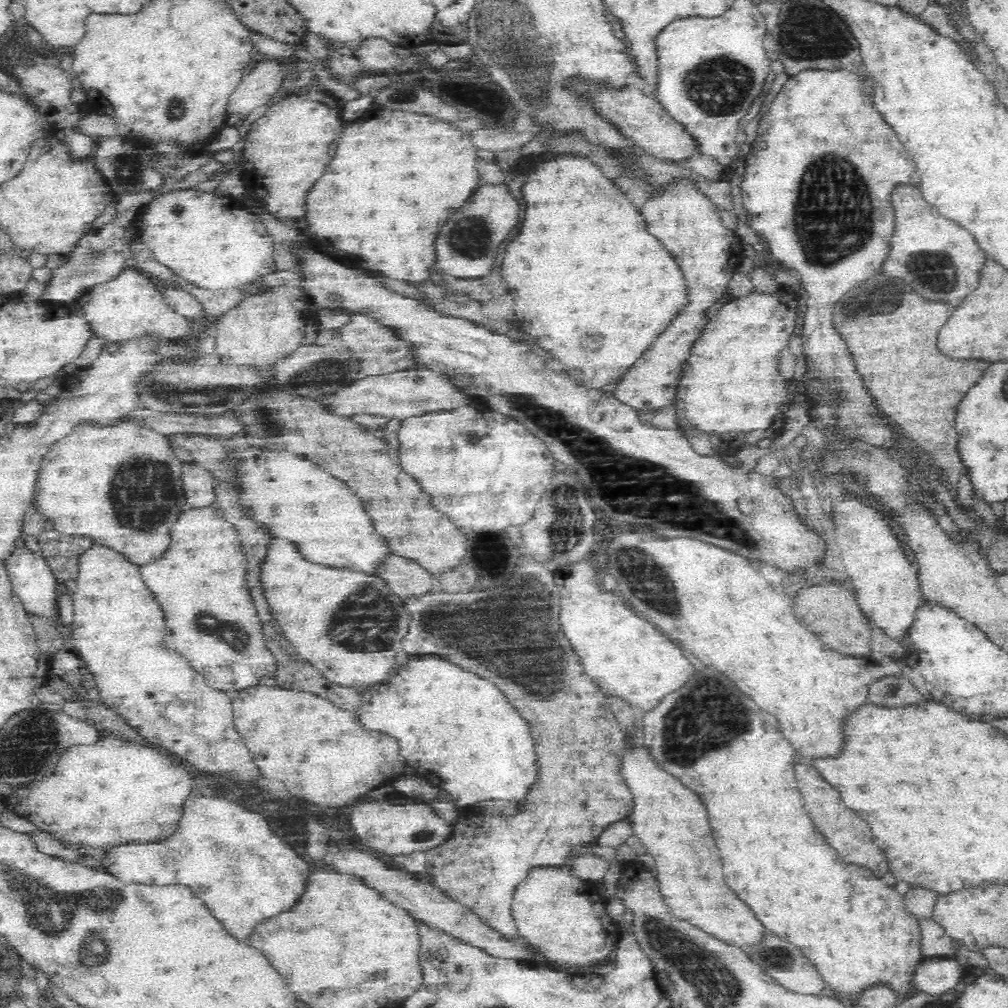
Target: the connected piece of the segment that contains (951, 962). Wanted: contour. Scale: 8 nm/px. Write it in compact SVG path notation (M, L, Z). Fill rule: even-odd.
M928 957L918 966L913 986L934 998L951 998L959 991L963 971L954 957Z

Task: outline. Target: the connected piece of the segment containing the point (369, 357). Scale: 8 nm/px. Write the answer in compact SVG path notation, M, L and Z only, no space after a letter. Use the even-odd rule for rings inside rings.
M356 315L350 316L350 318L352 320L344 328L340 328L338 333L340 340L348 348L349 353L358 360L360 369L358 369L357 375L360 379L367 376L390 374L414 367L410 345L407 342L396 339L396 336L391 333L389 328L380 326L369 316Z

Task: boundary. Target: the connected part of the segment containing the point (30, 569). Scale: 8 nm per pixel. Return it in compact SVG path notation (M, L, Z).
M14 547L4 559L5 571L8 574L14 594L20 597L27 613L51 615L56 610L56 582L52 570L45 558L26 548Z

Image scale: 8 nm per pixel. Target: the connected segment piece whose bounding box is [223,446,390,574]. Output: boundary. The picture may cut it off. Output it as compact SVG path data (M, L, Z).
M256 446L238 448L238 450L226 448L226 450L228 452L225 452L223 462L226 462L226 458L234 462L236 502L242 506L246 518L264 526L266 534L270 534L272 538L290 540L306 562L334 566L334 568L354 568L360 572L374 574L376 564L384 560L386 554L390 554L384 548L382 538L374 532L370 524L370 516L362 510L362 502L358 500L358 496L354 496L354 492L346 488L339 478L324 472L320 465L292 452L268 452Z

